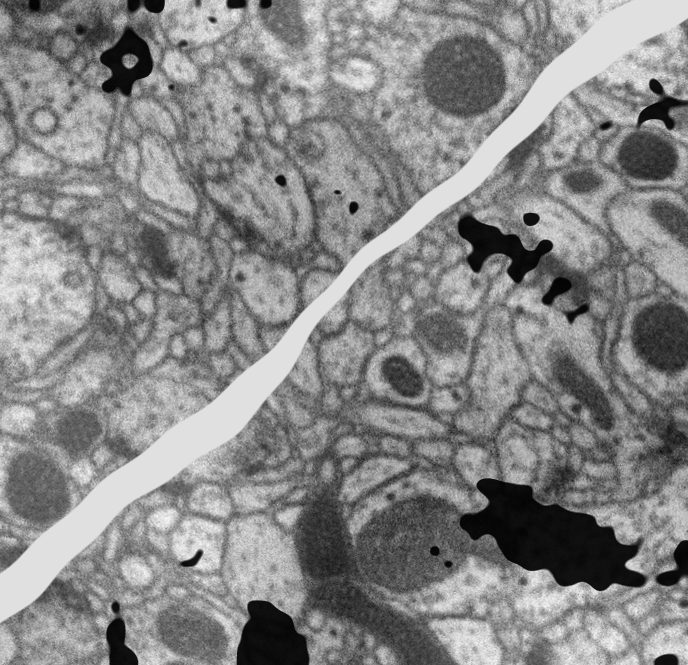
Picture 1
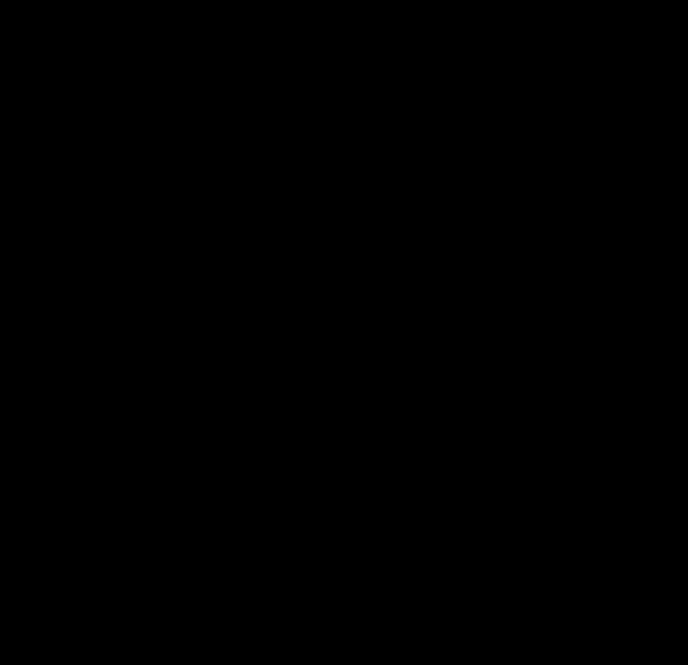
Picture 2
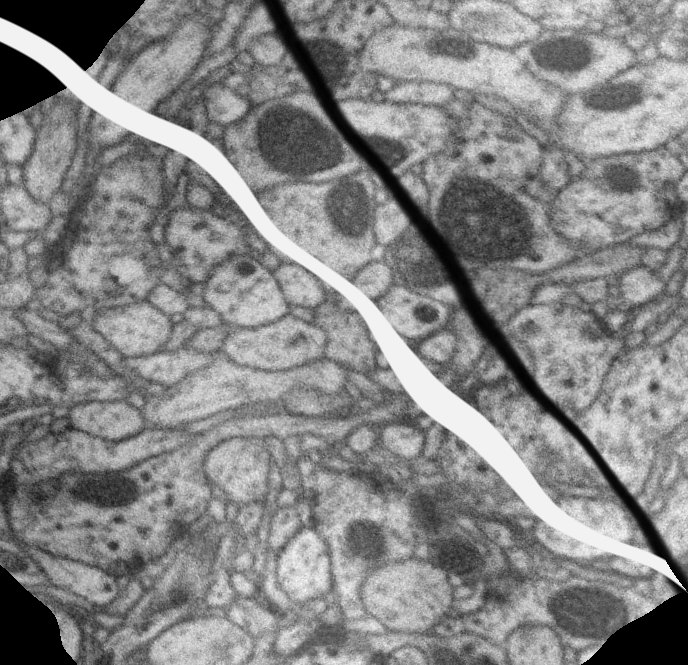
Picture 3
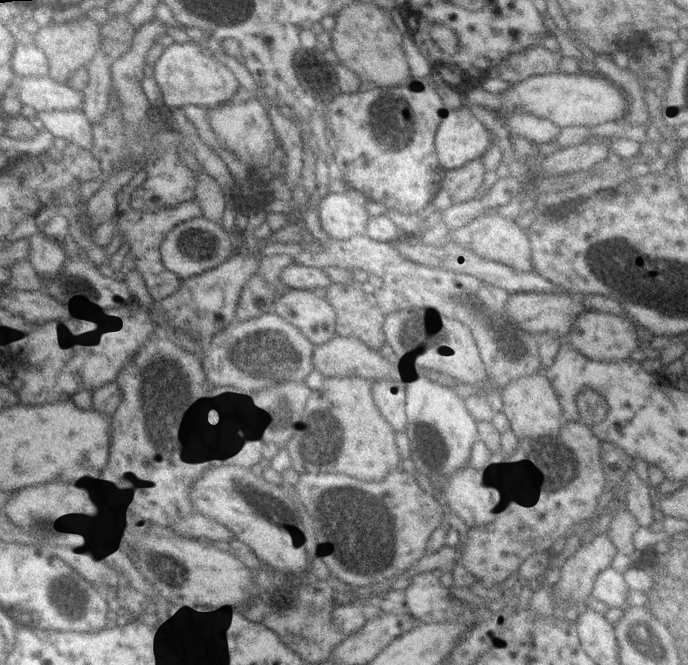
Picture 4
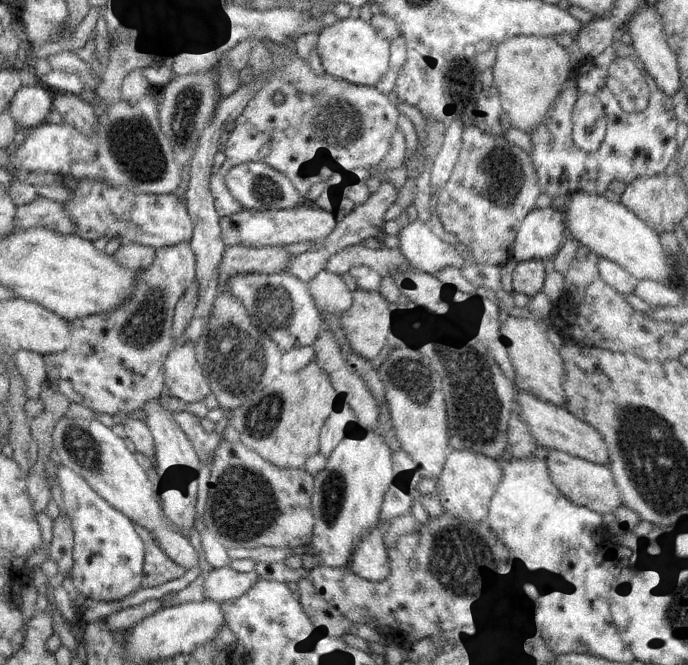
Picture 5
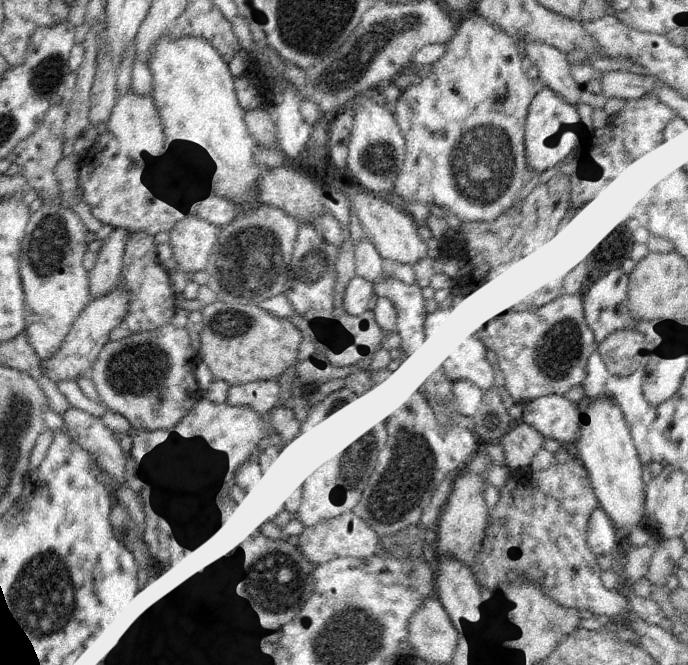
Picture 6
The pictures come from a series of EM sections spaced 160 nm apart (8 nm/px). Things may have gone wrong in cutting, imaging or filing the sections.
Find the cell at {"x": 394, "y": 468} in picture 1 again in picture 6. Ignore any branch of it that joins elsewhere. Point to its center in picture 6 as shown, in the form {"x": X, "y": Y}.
{"x": 463, "y": 358}

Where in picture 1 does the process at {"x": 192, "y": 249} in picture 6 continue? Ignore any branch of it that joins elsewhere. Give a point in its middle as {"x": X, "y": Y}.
{"x": 462, "y": 287}

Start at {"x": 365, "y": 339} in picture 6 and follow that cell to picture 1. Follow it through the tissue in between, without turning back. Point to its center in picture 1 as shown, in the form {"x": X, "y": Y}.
{"x": 341, "y": 358}

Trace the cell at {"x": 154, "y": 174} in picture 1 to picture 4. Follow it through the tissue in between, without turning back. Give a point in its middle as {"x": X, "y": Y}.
{"x": 530, "y": 404}

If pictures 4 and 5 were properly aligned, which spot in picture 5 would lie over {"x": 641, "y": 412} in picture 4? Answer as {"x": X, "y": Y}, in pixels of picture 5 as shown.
{"x": 561, "y": 564}

